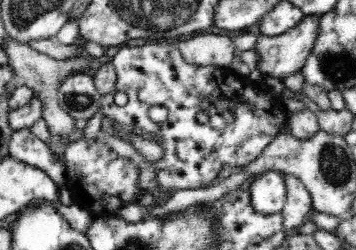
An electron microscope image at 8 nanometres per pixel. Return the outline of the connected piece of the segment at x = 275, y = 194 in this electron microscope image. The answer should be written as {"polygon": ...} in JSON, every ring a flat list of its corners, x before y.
{"polygon":[[269,170,254,176,247,189,251,204,259,214,277,214,286,201,287,178,280,171]]}

